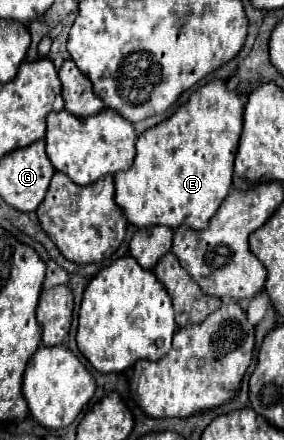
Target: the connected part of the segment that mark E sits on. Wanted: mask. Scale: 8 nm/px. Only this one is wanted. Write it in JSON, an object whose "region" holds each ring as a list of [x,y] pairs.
{"region":[[[214,79],[194,91],[190,99],[172,117],[144,131],[136,141],[136,157],[132,167],[114,175],[116,203],[120,205],[128,221],[140,229],[152,225],[166,225],[172,229],[188,225],[196,231],[206,229],[232,187],[234,157],[242,135],[242,115],[244,101],[240,99],[240,95],[228,89],[226,81]]]}

